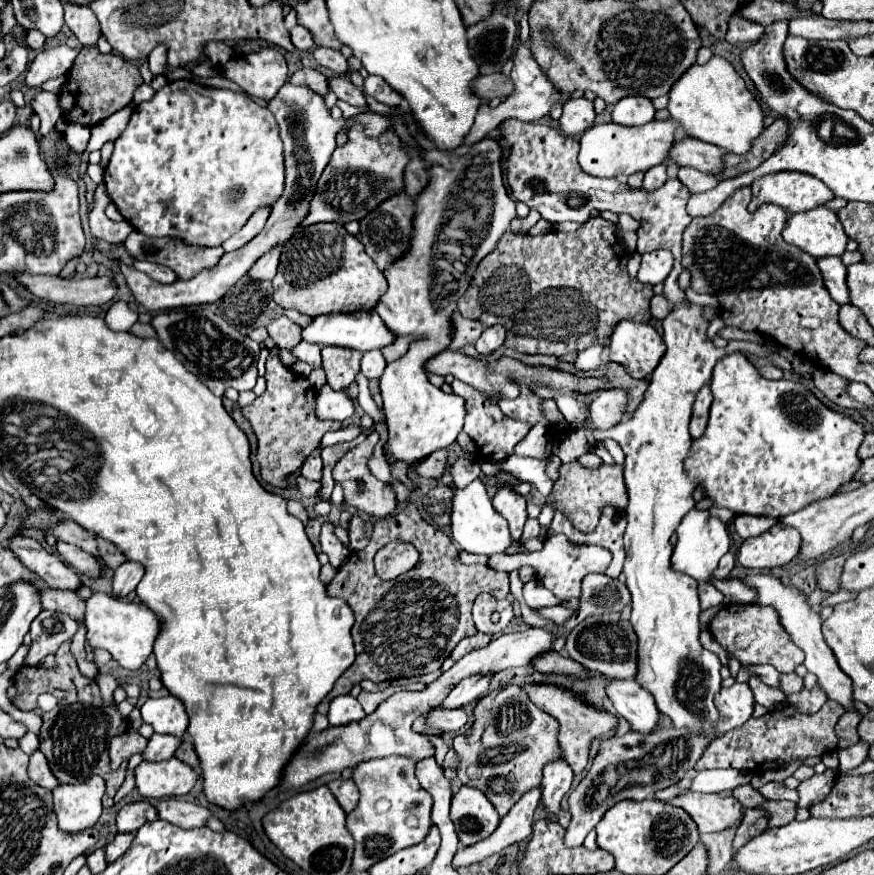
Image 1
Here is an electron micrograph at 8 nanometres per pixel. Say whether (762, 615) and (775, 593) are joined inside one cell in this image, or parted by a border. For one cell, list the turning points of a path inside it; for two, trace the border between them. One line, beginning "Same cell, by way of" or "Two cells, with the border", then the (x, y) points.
Two cells, with the border (756, 603), (776, 608), (782, 627), (786, 628), (792, 641), (805, 653), (804, 664)

